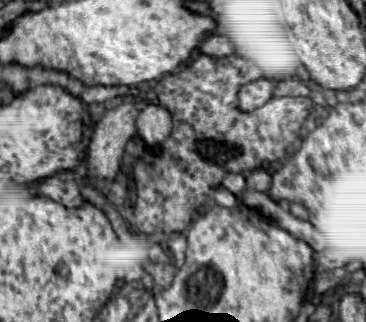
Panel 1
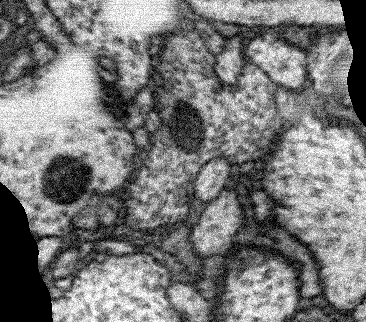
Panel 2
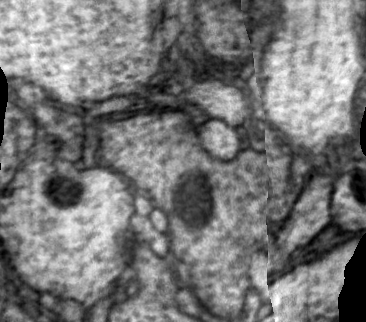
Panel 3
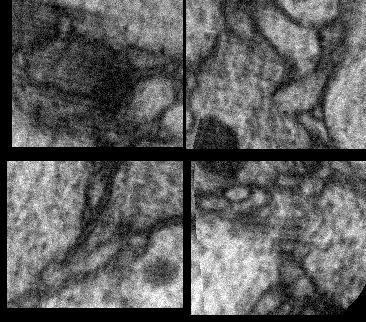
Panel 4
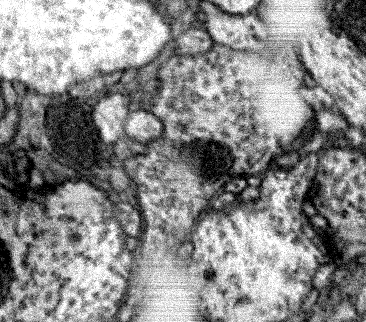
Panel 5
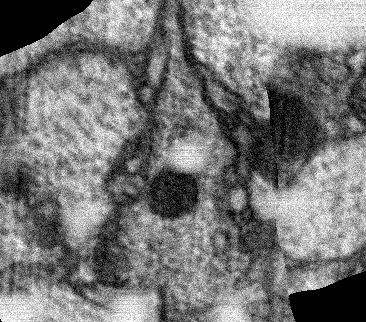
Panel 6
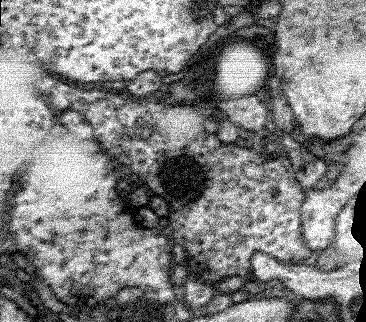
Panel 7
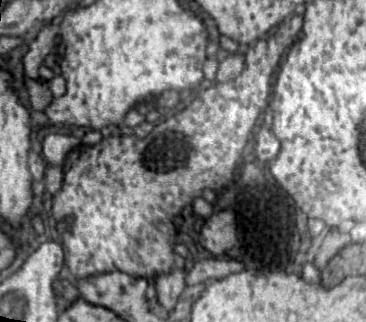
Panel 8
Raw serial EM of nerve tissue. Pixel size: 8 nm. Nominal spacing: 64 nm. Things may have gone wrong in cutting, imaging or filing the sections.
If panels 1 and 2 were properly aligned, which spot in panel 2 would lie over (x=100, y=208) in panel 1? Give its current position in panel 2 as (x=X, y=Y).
(x=157, y=263)

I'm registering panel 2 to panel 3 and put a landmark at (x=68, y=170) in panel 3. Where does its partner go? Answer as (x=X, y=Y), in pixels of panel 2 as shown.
(x=77, y=199)

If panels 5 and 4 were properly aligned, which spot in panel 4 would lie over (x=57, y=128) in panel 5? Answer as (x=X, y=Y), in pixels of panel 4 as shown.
(x=101, y=78)

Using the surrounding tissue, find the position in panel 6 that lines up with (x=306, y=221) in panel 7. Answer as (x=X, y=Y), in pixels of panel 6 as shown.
(x=211, y=315)

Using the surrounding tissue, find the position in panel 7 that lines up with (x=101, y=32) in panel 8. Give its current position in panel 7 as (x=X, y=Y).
(x=68, y=264)

